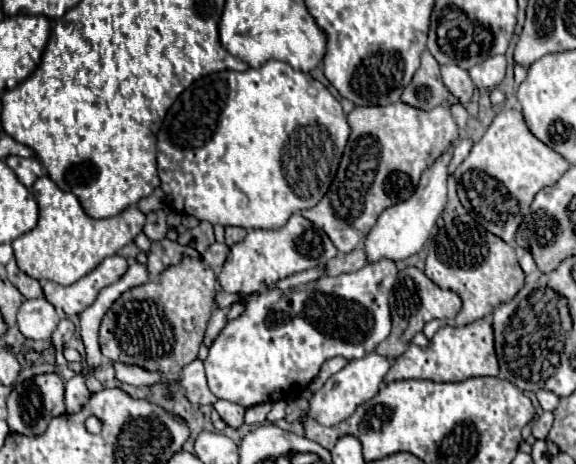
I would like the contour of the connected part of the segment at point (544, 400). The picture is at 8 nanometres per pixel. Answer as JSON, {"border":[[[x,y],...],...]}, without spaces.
{"border":[[[544,389],[536,391],[536,397],[538,397],[544,411],[554,411],[558,407],[558,401],[560,401],[558,395],[554,395],[552,391],[544,391]]]}

